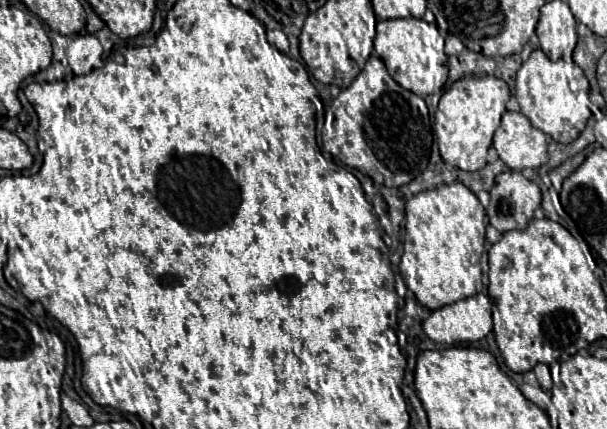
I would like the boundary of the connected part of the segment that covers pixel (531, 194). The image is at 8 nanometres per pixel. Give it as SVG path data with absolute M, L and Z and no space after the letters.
M508 170L496 176L496 184L490 190L490 206L486 210L489 223L498 232L524 230L540 206L540 188L526 180L522 172Z

